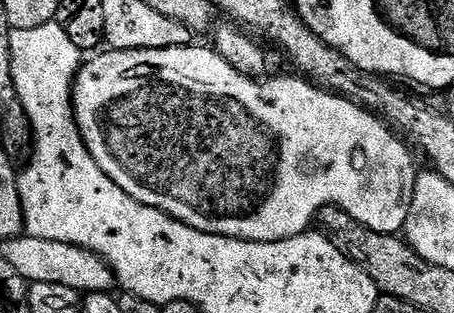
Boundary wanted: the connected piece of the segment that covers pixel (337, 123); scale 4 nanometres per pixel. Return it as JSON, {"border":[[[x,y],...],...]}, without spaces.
{"border":[[[192,43],[176,49],[111,49],[106,51],[107,53],[96,52],[92,61],[84,60],[80,64],[71,95],[71,103],[75,107],[75,121],[79,125],[79,133],[83,137],[85,147],[89,147],[89,155],[97,159],[97,167],[101,167],[101,171],[105,171],[105,175],[109,175],[109,179],[113,179],[113,183],[121,187],[121,191],[133,195],[133,199],[137,199],[142,205],[176,217],[181,223],[197,231],[261,243],[293,239],[308,232],[327,205],[341,207],[346,213],[353,215],[357,223],[373,231],[398,234],[406,226],[417,176],[415,161],[411,158],[412,150],[370,109],[365,109],[362,105],[357,105],[299,75],[271,75],[260,81],[254,77],[246,77],[241,75],[241,71],[229,67],[229,63],[225,63],[225,59],[221,59],[221,55],[216,53],[214,48],[198,49],[197,45]]]}

